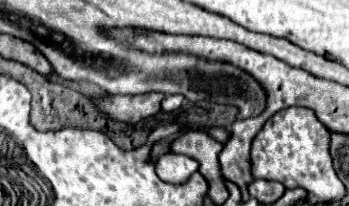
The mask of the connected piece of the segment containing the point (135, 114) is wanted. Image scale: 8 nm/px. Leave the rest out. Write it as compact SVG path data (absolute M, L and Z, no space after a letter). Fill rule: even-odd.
M148 92L136 96L104 96L96 100L96 106L112 120L120 120L126 124L136 124L160 110L164 94Z

